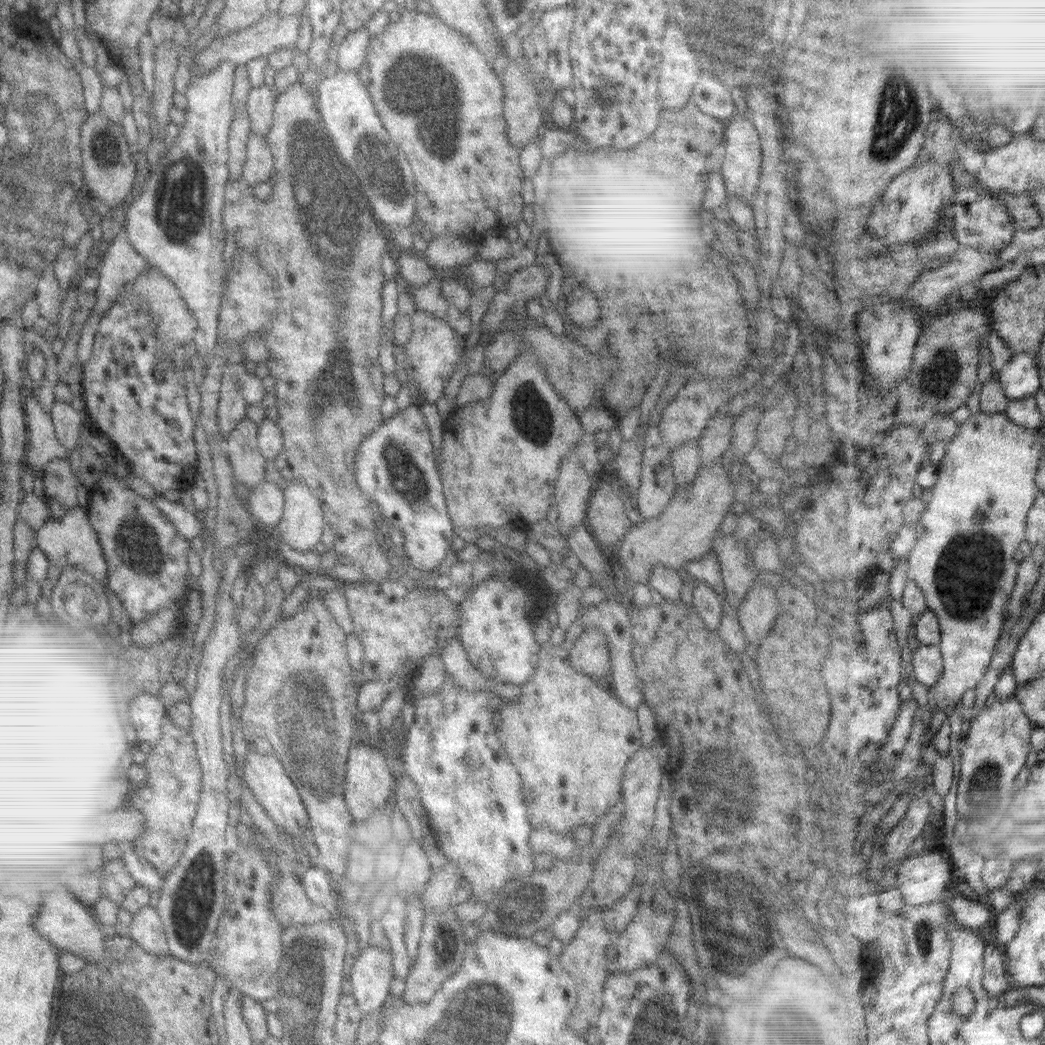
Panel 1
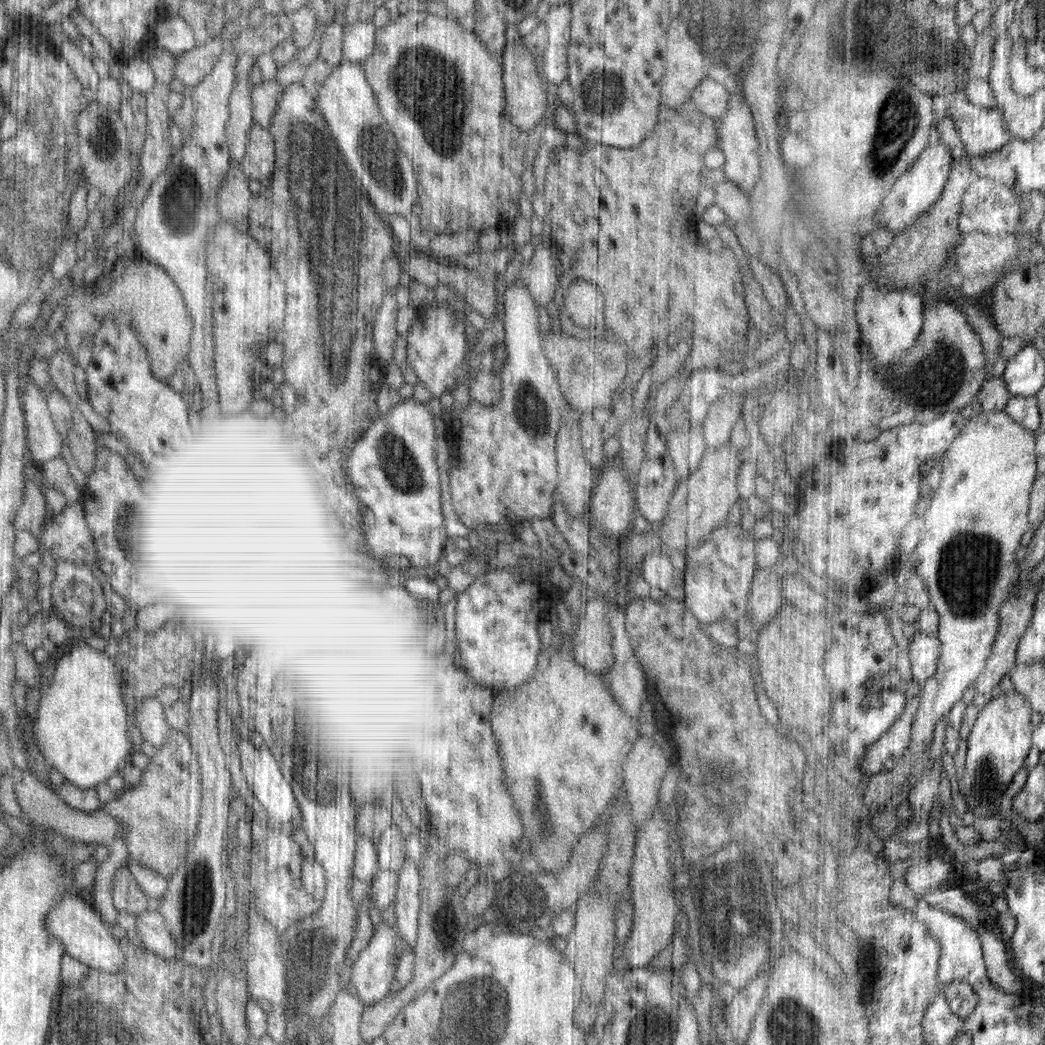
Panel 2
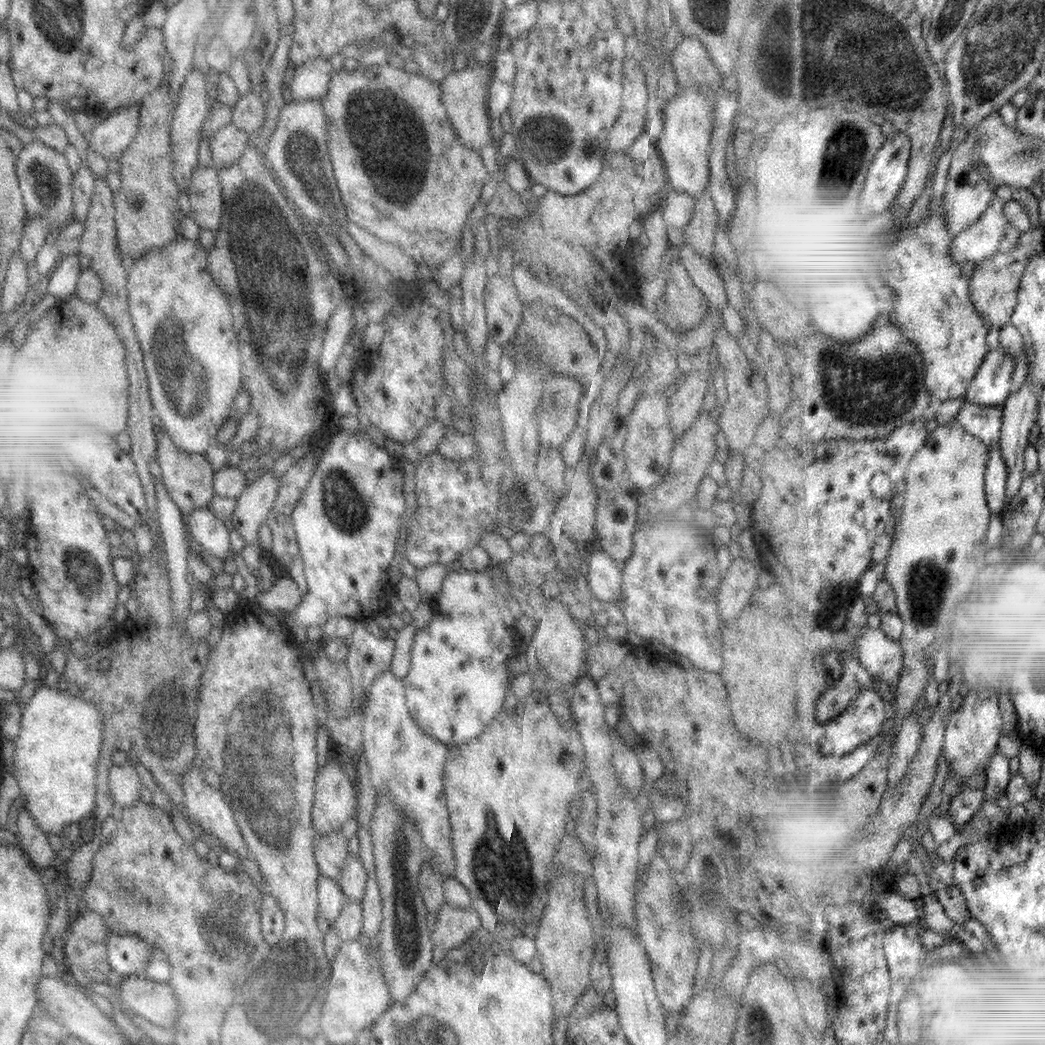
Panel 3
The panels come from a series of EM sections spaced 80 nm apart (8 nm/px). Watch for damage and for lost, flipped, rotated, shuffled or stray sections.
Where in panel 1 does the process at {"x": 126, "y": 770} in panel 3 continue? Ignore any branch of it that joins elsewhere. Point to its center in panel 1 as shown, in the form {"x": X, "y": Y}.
{"x": 145, "y": 713}

